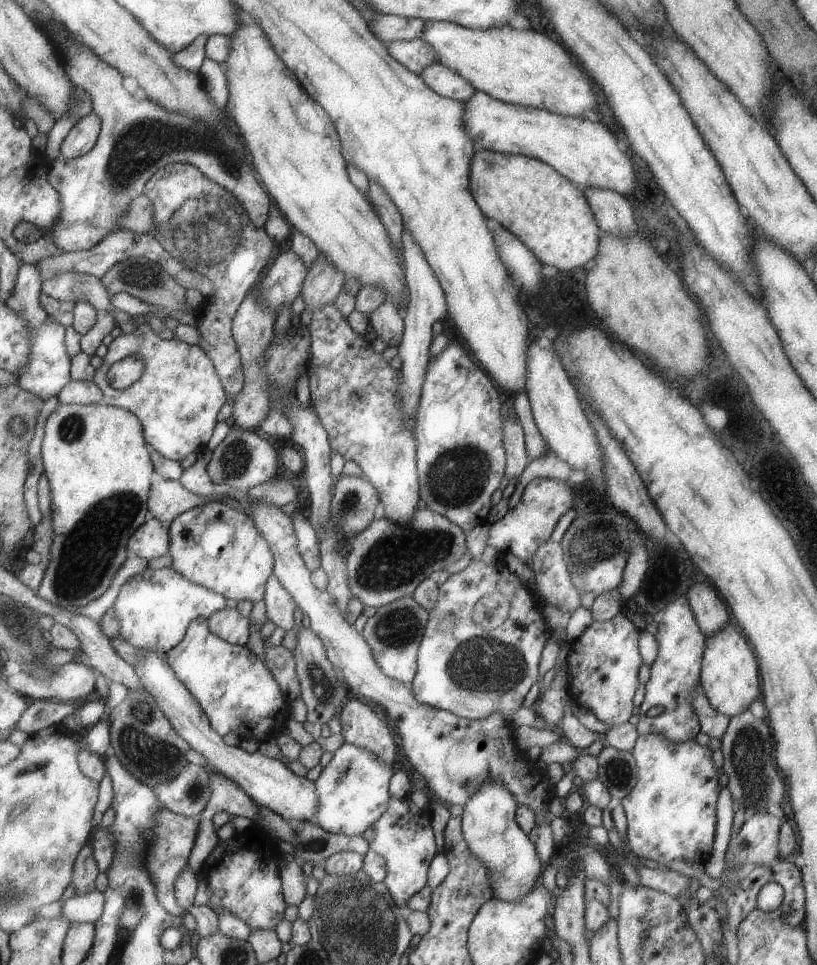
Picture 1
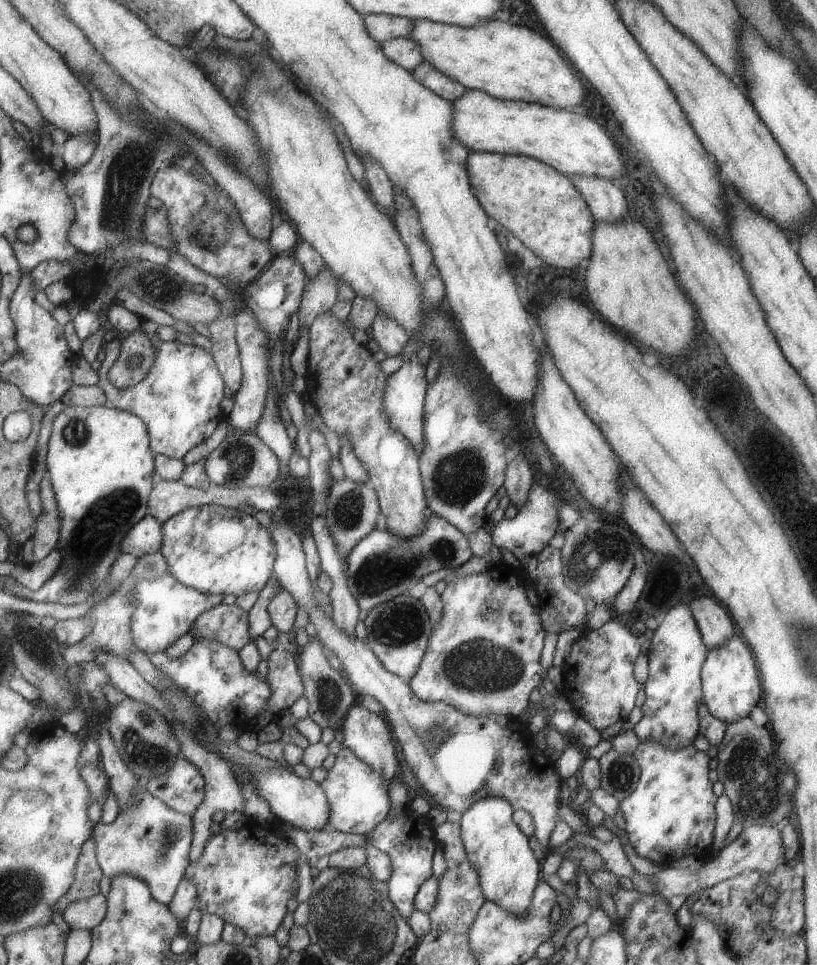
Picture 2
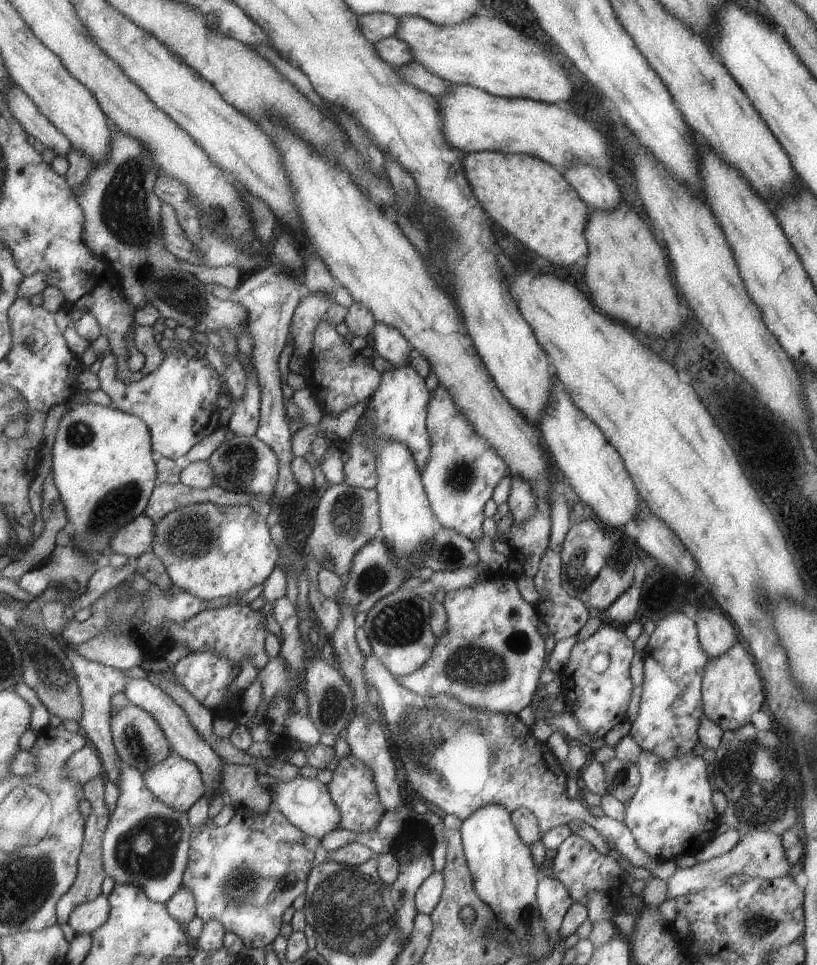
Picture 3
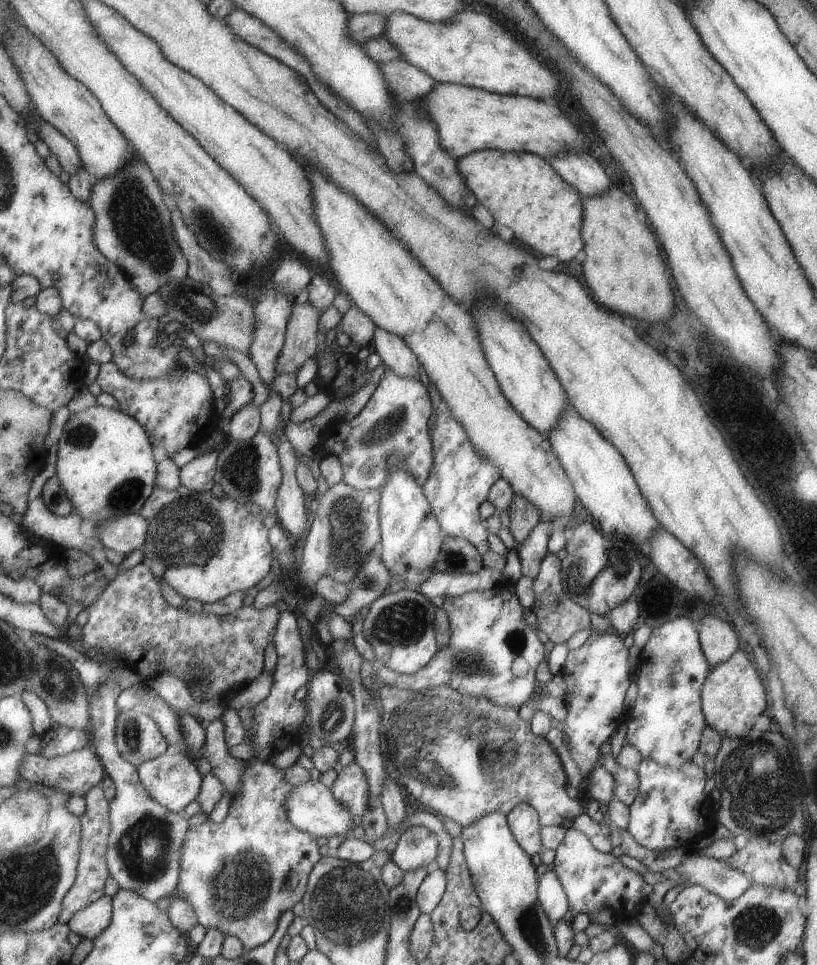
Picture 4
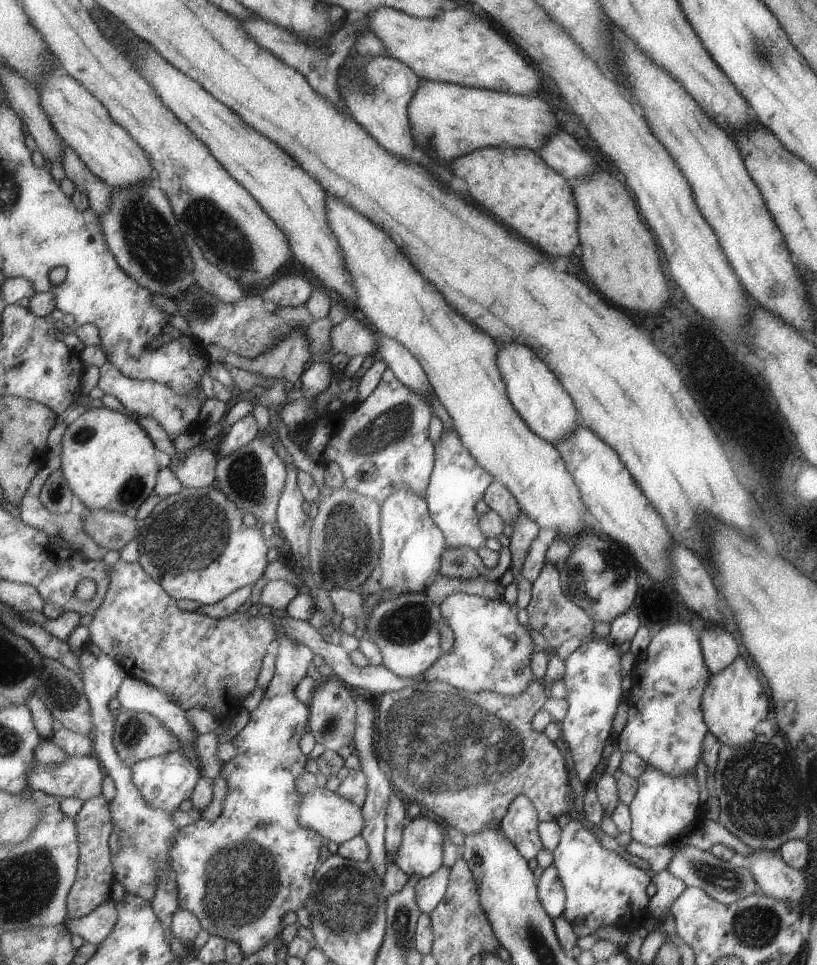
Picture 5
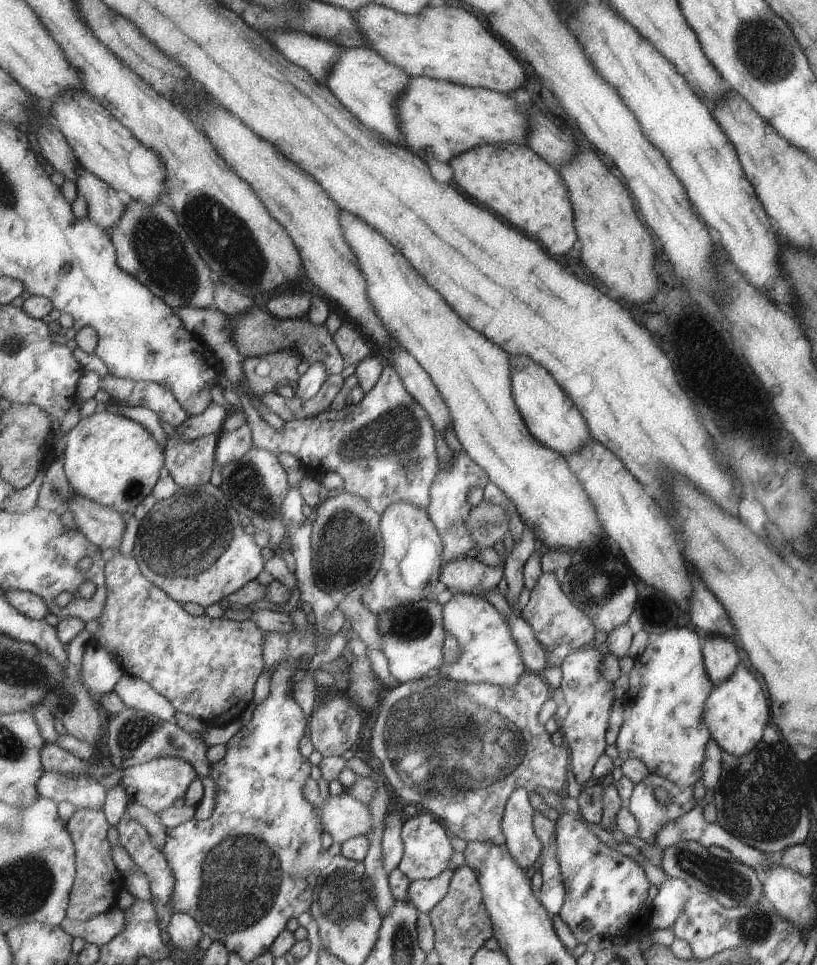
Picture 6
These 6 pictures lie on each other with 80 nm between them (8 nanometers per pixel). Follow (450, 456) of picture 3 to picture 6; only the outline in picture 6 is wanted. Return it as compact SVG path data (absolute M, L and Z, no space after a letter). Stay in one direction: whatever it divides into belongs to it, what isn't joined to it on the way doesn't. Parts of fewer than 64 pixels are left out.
M465 451L453 452L451 463L447 470L436 472L434 482L430 488L430 503L426 508L429 520L436 527L436 531L443 541L444 552L442 564L459 559L464 555L472 553L474 540L470 537L468 529L465 528L464 520L472 507L467 502L467 492L473 486L484 487L489 482L488 476L475 464Z

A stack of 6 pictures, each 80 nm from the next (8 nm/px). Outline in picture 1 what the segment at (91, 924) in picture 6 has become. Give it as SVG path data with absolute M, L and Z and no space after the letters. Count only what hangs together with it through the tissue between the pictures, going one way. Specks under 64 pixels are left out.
M99 890L76 894L64 904L64 915L72 923L96 923L105 912L105 893Z

